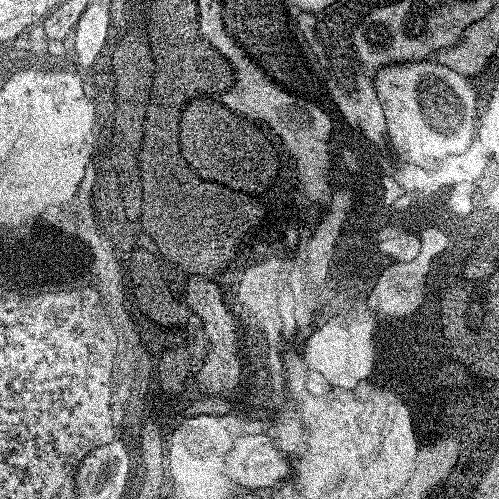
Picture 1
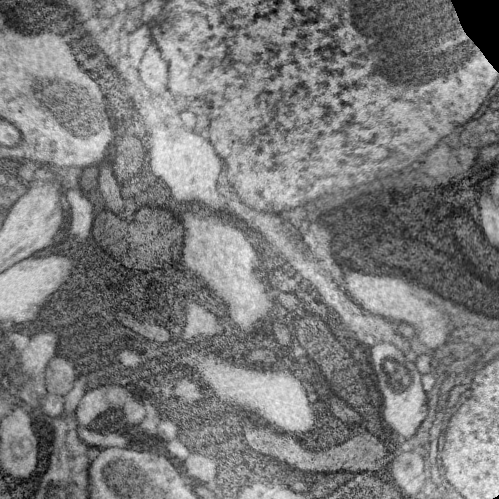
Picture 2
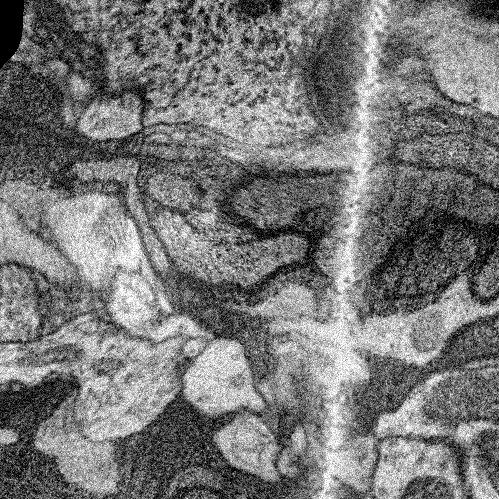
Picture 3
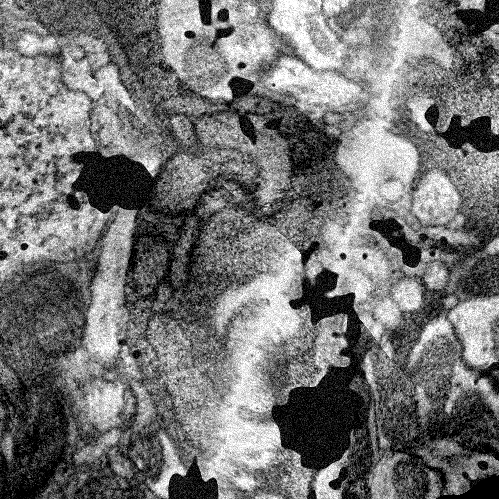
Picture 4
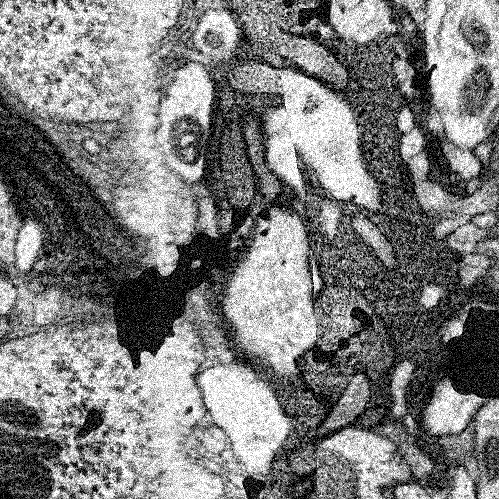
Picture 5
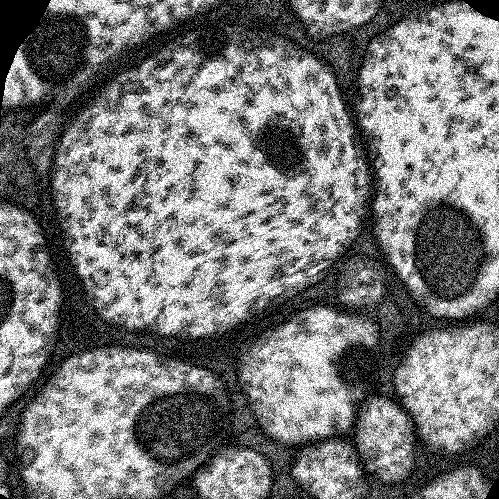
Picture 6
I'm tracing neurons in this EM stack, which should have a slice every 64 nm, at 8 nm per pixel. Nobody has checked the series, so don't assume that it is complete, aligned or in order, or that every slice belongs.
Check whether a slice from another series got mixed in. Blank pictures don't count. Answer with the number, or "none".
6

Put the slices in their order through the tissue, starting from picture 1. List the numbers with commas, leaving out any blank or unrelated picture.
1, 3, 4, 2, 5

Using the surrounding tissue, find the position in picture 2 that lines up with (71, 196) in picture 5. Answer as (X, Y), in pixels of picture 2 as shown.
(481, 290)

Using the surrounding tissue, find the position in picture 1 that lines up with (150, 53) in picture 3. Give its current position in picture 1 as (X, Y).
(48, 478)

